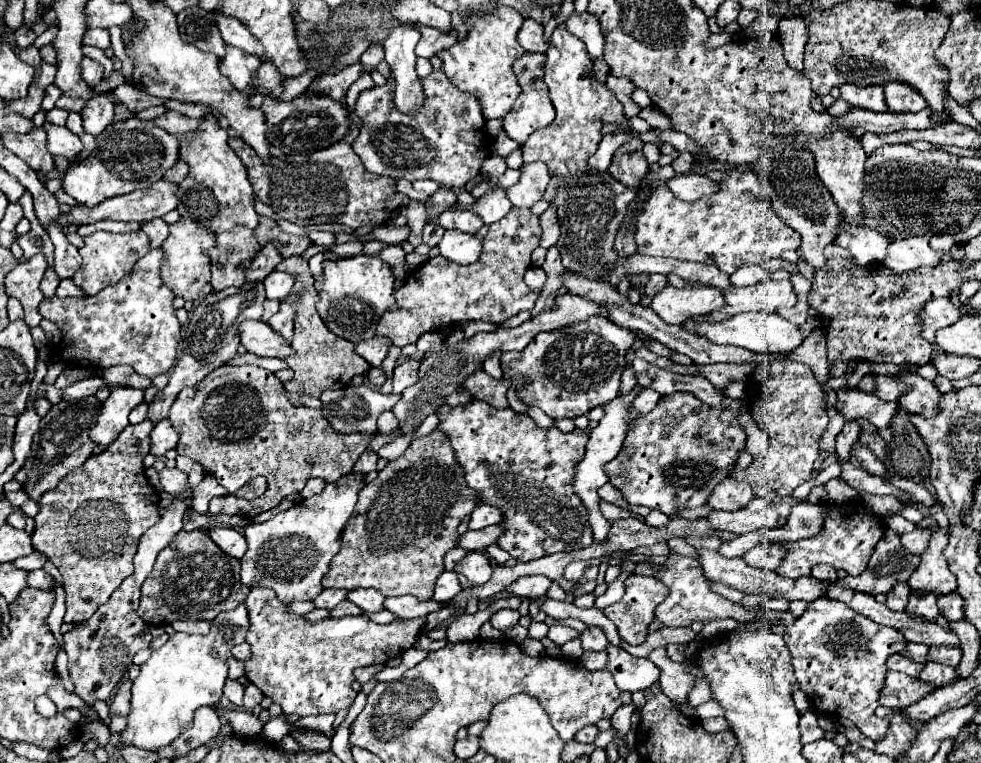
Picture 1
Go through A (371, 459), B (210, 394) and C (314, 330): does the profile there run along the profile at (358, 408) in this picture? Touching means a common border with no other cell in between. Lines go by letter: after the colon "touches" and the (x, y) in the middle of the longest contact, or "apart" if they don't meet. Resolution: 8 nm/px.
A: apart
B: touches (338, 430)
C: touches (339, 389)

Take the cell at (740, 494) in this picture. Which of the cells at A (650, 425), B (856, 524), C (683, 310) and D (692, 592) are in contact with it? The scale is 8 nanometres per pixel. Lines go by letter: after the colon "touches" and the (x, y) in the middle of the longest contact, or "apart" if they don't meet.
A: touches (717, 485)
B: apart
C: apart
D: apart

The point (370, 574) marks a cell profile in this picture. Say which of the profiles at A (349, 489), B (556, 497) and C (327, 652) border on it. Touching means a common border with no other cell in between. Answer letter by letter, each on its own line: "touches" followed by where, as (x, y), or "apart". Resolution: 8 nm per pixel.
A: touches (341, 538)
B: touches (458, 464)
C: apart

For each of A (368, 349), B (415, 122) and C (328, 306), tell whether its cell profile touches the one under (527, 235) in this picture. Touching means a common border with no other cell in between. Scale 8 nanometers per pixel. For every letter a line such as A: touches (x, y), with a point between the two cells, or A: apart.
A: touches (385, 336)
B: apart
C: touches (384, 312)

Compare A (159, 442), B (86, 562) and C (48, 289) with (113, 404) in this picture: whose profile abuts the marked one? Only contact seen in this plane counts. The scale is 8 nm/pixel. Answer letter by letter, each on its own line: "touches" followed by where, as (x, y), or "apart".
A: apart
B: touches (118, 436)
C: apart

